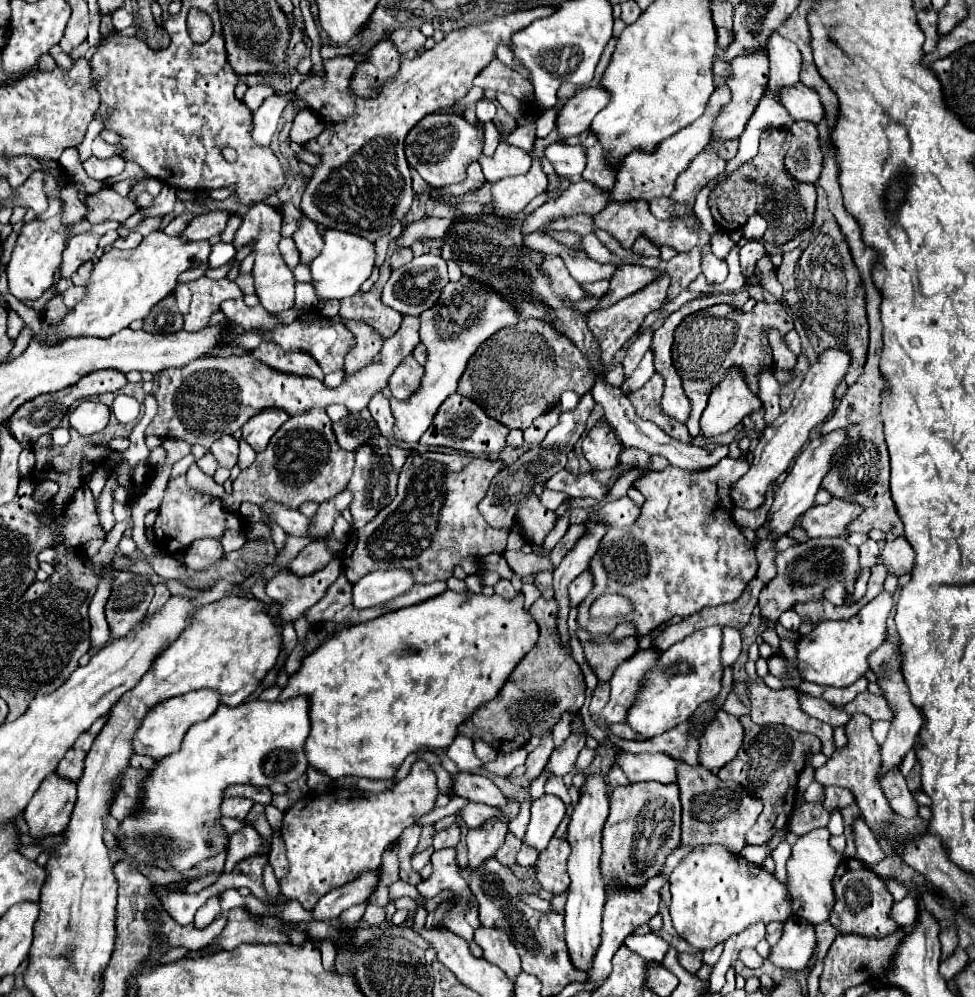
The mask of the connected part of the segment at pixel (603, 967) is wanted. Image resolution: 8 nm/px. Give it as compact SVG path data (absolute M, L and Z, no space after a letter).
M657 875L643 889L613 887L607 893L607 903L605 903L605 913L603 913L603 941L597 949L593 969L589 971L589 981L605 981L611 973L611 959L613 959L615 951L623 945L625 937L631 935L639 925L649 923L649 919L659 913L659 901L661 901L659 899L659 889L667 883L667 879L669 879L667 875Z

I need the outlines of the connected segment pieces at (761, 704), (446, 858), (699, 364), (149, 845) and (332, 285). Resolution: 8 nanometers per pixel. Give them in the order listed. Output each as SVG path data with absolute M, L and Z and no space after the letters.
M755 677L755 679L747 679L747 695L749 695L749 701L751 701L751 719L757 723L757 725L789 725L793 727L795 731L801 731L801 733L813 733L821 739L823 743L823 749L821 753L825 753L825 757L831 757L833 749L835 749L835 741L833 741L833 727L829 727L827 723L821 723L819 719L813 719L811 715L807 715L801 705L799 705L799 699L797 699L797 691L793 687L783 687L779 691L773 691L769 689L761 677Z
M439 849L433 851L431 855L431 865L433 865L433 873L429 879L417 883L417 891L421 897L435 897L437 893L441 893L443 889L453 889L457 891L458 897L467 899L471 896L471 891L464 879L459 877L457 871L457 861L455 861L455 851L453 849Z
M757 303L751 313L731 309L731 305L717 305L717 317L709 315L689 315L675 331L673 361L675 369L683 381L685 395L691 401L691 413L687 419L689 435L699 435L699 417L707 405L707 399L715 385L725 377L733 367L743 371L743 377L751 379L751 391L759 393L759 373L763 367L773 369L771 345L767 341L767 329L779 329L779 333L789 333L793 329L793 319L781 303Z
M307 697L287 699L285 703L273 701L249 701L239 707L219 705L219 709L201 723L191 725L191 729L183 737L183 745L179 753L171 753L157 761L157 765L143 779L143 807L139 807L131 819L119 825L115 833L119 849L111 853L111 863L123 859L123 855L135 859L137 865L159 867L163 871L175 869L179 873L189 871L203 859L209 859L221 851L225 851L229 843L229 835L219 823L221 813L219 805L223 801L223 793L229 785L249 783L255 787L269 787L271 783L291 783L307 769L307 757L303 751L305 739L309 735L309 701Z
M327 231L325 233L325 245L321 249L321 253L317 255L315 261L311 261L309 269L311 269L311 285L315 287L315 293L319 299L345 299L345 297L353 297L361 283L367 281L367 277L371 275L373 267L375 267L375 245L369 243L363 237L351 235L351 233L343 233L343 231Z

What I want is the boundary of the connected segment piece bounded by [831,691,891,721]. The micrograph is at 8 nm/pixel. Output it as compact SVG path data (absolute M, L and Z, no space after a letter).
M871 691L859 693L853 701L847 703L847 705L844 705L843 707L835 707L832 704L831 706L835 709L841 709L841 711L845 711L845 713L851 715L857 713L857 711L861 711L861 713L869 715L873 721L875 721L875 719L891 719L887 701L881 699L881 697L877 697L877 695L873 695Z

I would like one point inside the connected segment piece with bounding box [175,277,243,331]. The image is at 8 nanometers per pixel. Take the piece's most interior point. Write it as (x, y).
(198, 300)

